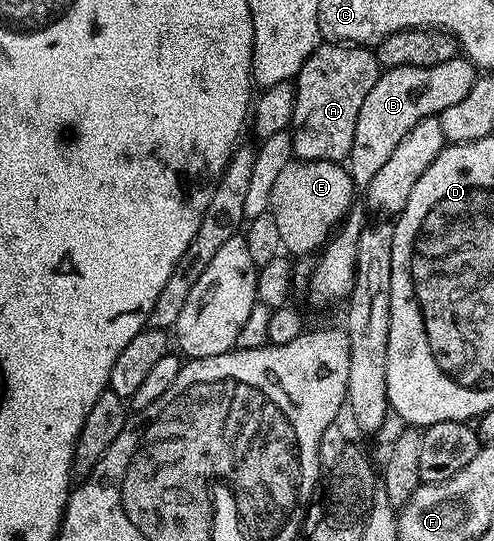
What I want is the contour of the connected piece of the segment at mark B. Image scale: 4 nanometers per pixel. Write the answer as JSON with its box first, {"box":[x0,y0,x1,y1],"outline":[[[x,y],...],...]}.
{"box":[346,55,477,188],"outline":[[[462,55],[434,67],[392,68],[379,74],[357,116],[356,133],[346,161],[355,188],[366,188],[376,171],[388,161],[388,156],[416,123],[438,116],[453,104],[460,103],[477,78],[477,68]]]}

